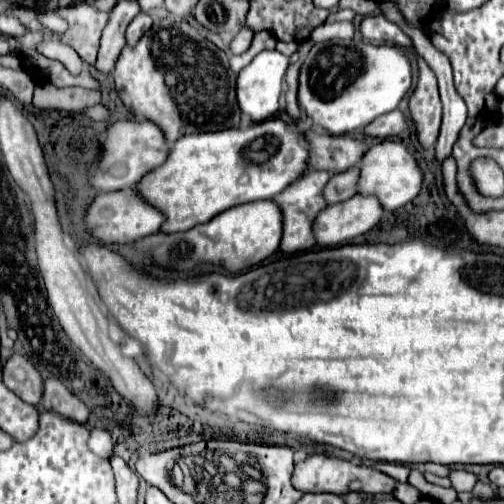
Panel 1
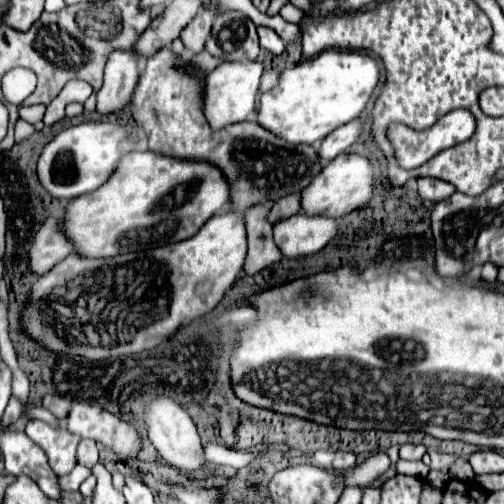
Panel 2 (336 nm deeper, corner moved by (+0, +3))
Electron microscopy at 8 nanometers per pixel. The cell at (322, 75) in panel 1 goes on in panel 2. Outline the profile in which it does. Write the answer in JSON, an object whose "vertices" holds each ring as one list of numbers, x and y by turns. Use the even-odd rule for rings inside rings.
{"vertices":[[324,50,318,56,286,68,278,84,260,96,258,124,292,144,316,144,338,126,360,116,376,84,378,64,374,58,350,50]]}

